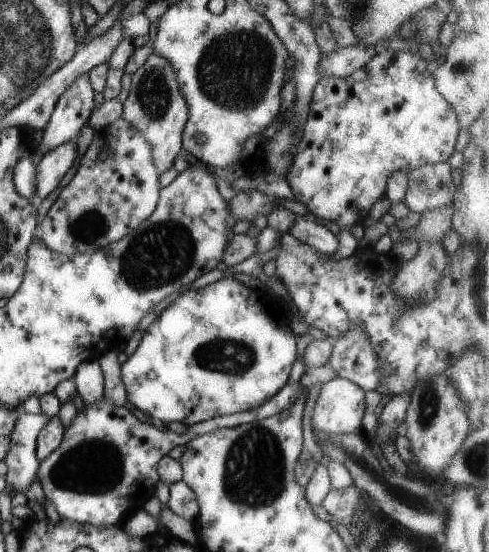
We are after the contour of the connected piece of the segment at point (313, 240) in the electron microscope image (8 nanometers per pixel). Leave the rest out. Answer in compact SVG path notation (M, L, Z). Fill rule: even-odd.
M295 216L295 222L291 229L291 234L297 241L306 243L325 255L332 255L337 249L337 238L327 228L317 224L315 221L307 221L303 216Z

